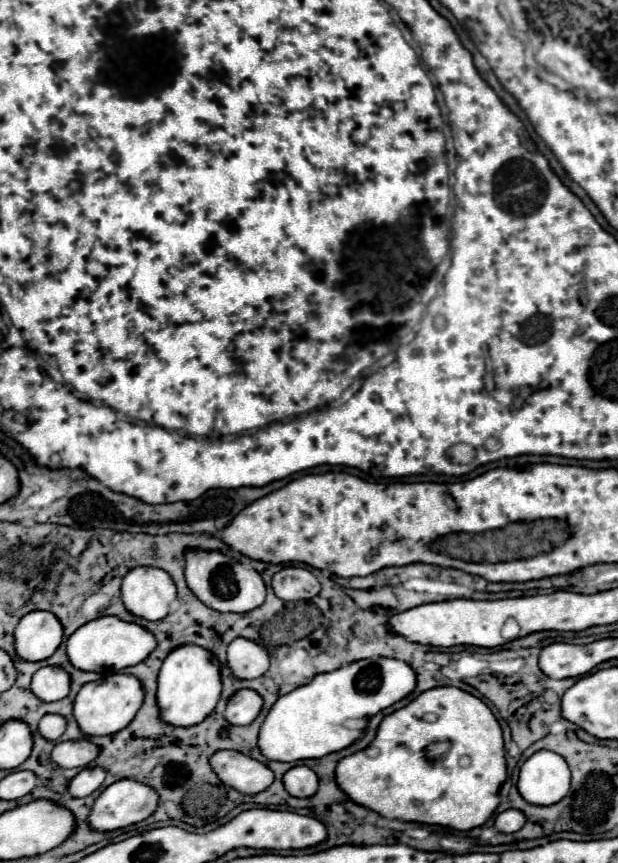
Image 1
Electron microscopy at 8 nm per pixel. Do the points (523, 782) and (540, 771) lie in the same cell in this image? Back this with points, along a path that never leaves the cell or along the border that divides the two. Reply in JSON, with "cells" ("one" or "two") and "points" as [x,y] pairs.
{"cells":"one","points":[[531,776]]}

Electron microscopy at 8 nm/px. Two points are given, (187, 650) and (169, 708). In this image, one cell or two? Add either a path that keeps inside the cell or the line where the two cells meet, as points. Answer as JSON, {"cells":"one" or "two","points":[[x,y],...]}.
{"cells":"one","points":[[172,710]]}

